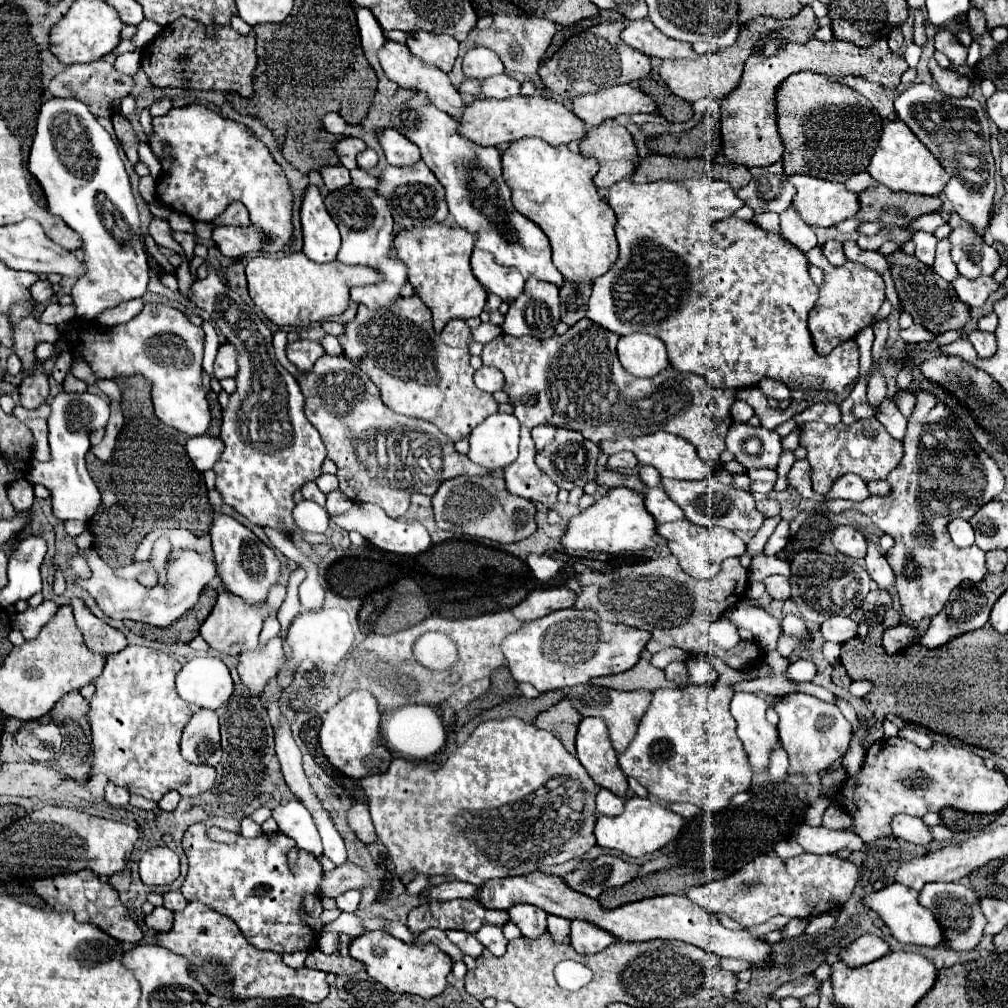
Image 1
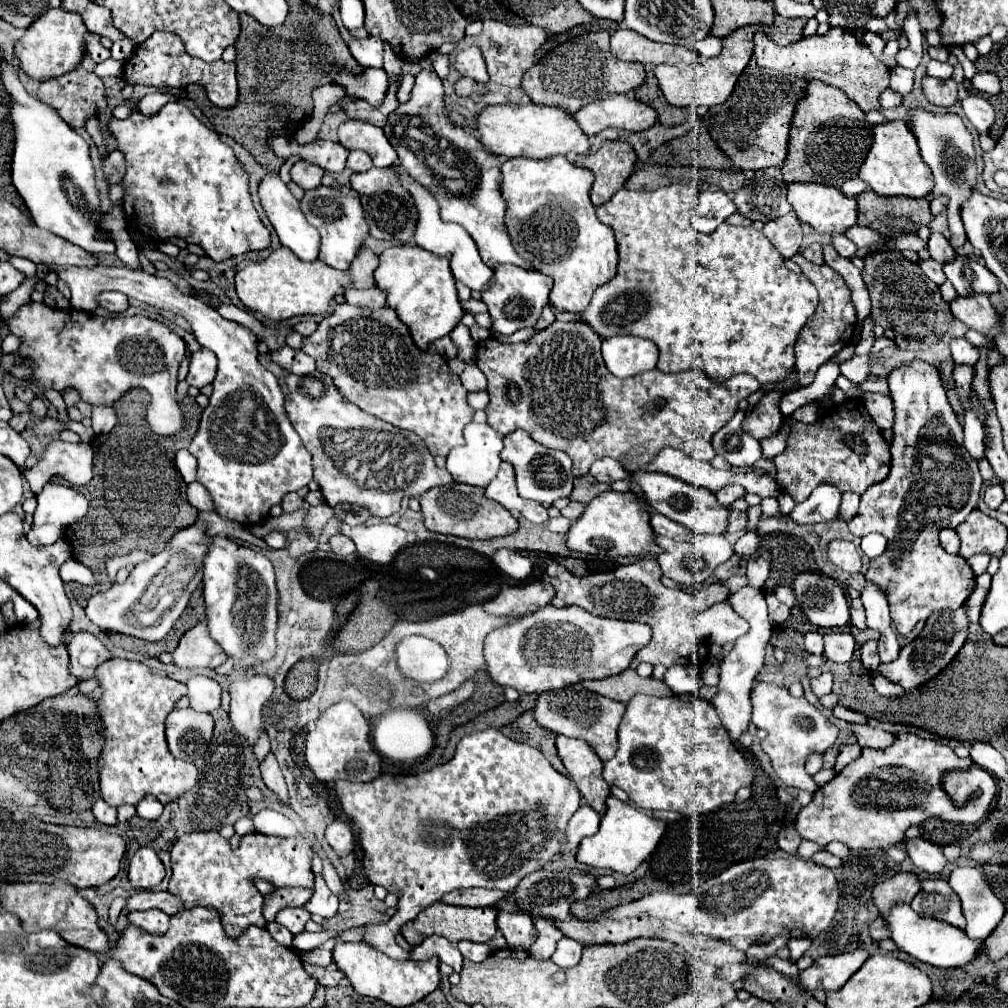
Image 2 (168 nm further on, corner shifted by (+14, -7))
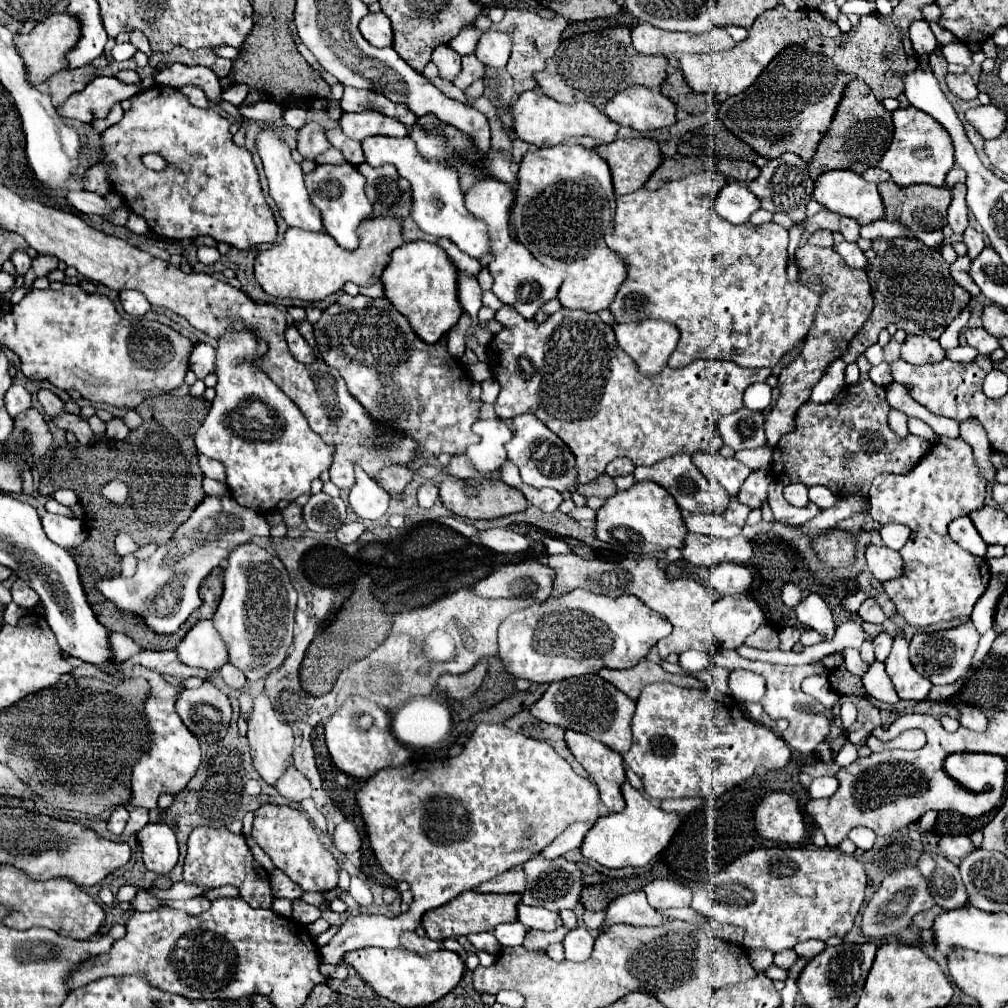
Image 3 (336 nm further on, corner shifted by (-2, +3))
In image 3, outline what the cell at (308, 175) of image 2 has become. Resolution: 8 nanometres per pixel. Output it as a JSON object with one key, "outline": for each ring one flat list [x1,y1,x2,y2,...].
{"outline":[[306,123,298,131,298,151,304,159,316,159,316,155,324,153,330,147,324,129,318,123]]}

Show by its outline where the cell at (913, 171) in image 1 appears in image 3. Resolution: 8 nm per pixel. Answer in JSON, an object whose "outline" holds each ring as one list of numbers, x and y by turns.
{"outline":[[906,107,906,109,896,109,892,113,894,119,894,137,880,159,878,167,888,171,892,175,892,181,896,185,916,185,916,183,926,183,926,185,936,185,944,187,946,185,946,173,954,165,954,149,948,133,944,133,944,127,936,123,930,115,924,111,918,111,916,107]]}

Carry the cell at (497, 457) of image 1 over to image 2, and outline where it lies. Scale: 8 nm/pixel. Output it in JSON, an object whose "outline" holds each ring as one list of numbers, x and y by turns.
{"outline":[[468,423,464,429,464,439,466,443,462,447,454,447,448,453,446,459,446,469,452,473,454,481,466,483,466,485,476,485,476,487,488,487,488,483,496,477,496,471,500,469,500,451,504,447,502,435,490,427,488,423]]}

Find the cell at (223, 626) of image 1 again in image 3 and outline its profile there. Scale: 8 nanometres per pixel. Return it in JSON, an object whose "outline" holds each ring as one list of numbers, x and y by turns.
{"outline":[[198,621,176,645,176,653,180,663,188,667,202,669,220,669,228,661,228,651,220,641,212,621]]}

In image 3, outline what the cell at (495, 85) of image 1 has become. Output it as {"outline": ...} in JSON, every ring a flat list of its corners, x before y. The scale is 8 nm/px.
{"outline":[[472,53,472,55,464,55,464,57,462,57,462,73,458,73,452,83,454,83,458,89,466,89,472,81,482,79,484,73,486,73,486,67,482,65,482,61,478,61,478,59,474,57,474,53]]}

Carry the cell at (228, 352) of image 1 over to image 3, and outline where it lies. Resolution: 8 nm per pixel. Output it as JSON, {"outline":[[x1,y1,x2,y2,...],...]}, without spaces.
{"outline":[[196,343,190,355,190,369,196,373,198,379,204,379,208,373,214,371,216,351,206,343]]}

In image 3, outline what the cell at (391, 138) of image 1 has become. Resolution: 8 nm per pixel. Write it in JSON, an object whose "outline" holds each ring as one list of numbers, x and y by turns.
{"outline":[[360,111,360,113,342,113,340,129,350,139,362,141,372,135,386,135,386,137,406,137,408,131,404,125,392,117,386,117,378,111]]}

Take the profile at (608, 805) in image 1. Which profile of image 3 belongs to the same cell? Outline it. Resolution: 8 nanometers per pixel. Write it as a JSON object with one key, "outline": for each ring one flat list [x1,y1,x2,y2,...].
{"outline":[[574,823,572,827,568,827,560,837,556,837,556,841,552,841,548,845,548,849,536,853,536,857,544,857,544,859,556,859,562,857,566,851,578,849,584,841,584,835,588,833,588,829,592,827,592,823]]}

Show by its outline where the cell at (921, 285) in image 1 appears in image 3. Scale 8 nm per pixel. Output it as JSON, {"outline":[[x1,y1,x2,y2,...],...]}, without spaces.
{"outline":[[896,237,896,239,874,239,872,249,876,257,868,261,868,279,874,289,874,311,852,339,852,345,844,353,844,363,856,363,870,345,878,341,880,329,894,323,898,329,912,335,928,335,938,339,950,321,970,303,970,295,956,285,950,277,948,263,942,259,938,249,926,247,914,237]]}

